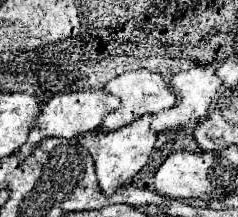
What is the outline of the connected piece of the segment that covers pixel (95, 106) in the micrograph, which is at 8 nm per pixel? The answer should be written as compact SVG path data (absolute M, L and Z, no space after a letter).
M98 88L98 90L86 90L86 92L84 90L82 92L60 92L50 102L46 102L42 106L40 114L34 118L34 126L30 130L26 146L22 146L16 152L16 156L20 160L26 160L38 148L38 144L44 138L52 138L52 136L58 136L58 138L76 138L76 136L80 136L84 132L90 132L90 130L98 128L102 124L102 120L106 118L106 114L112 112L114 108L118 108L118 98L104 94L102 88Z

